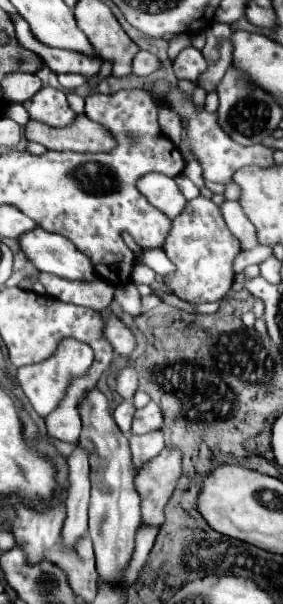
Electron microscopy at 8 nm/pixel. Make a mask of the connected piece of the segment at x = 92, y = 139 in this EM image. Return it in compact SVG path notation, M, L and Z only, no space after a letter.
M76 115L76 119L66 127L50 127L46 123L30 119L24 127L26 139L42 143L46 149L54 151L84 151L84 153L102 153L112 149L112 135L102 127L90 121L86 115Z

